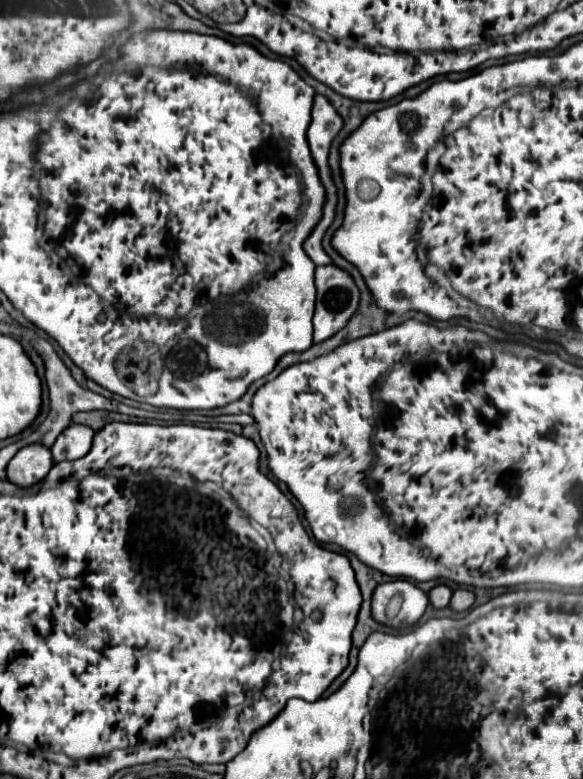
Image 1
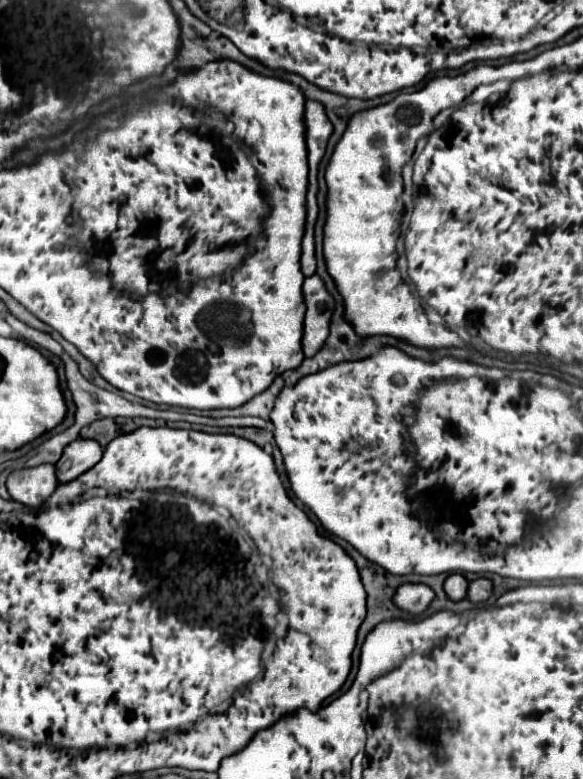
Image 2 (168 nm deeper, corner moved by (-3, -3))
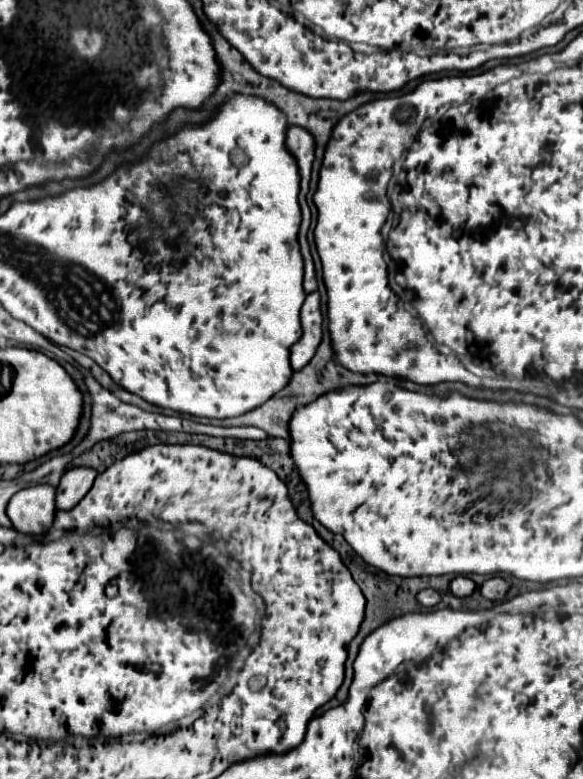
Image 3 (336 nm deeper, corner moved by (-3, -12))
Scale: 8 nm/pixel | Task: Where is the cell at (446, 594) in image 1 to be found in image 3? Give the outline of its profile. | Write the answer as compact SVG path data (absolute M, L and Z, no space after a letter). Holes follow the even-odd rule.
M454 577L452 583L450 583L450 591L456 595L456 597L466 597L474 591L474 581L468 579L468 577Z

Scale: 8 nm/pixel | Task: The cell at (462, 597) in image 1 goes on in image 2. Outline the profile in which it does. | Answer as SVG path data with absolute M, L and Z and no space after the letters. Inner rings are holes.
M480 578L480 580L474 580L474 582L468 586L468 596L466 596L466 598L468 598L470 602L478 604L478 602L488 600L490 594L492 594L490 582L488 582L486 578Z

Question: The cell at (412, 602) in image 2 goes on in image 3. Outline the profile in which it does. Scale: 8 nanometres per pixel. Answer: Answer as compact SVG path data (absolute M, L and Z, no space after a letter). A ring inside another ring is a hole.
M424 589L420 591L420 597L418 601L424 605L424 607L434 607L440 603L440 593L436 589Z

